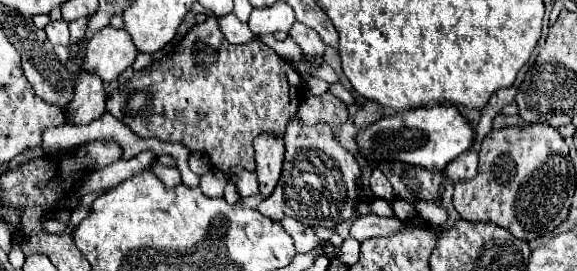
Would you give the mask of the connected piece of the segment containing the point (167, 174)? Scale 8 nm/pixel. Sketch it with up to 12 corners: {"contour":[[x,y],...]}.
{"contour":[[155,163],[151,171],[167,189],[181,183],[177,167]]}

